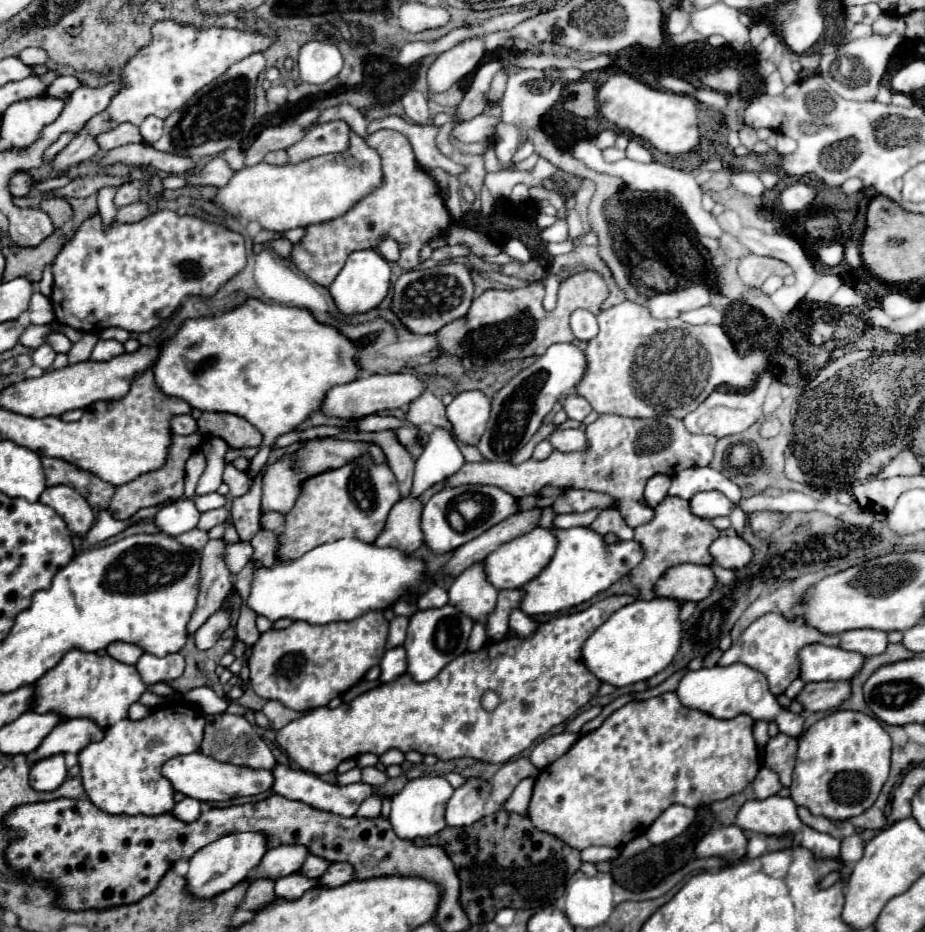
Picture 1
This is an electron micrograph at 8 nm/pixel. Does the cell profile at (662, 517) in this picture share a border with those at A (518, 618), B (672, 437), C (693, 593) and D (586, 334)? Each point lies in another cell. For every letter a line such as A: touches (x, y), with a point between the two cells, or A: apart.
A: apart
B: touches (646, 522)
C: touches (674, 566)
D: apart

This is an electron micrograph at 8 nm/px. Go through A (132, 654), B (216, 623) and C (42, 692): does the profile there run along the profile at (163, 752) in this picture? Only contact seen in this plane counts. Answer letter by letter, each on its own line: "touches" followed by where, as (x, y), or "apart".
A: apart
B: apart
C: touches (116, 722)

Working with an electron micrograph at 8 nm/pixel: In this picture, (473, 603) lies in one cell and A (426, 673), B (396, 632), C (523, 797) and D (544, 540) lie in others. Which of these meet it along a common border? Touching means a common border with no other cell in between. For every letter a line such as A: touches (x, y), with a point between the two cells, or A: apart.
A: touches (461, 611)
B: apart
C: apart
D: touches (487, 577)

